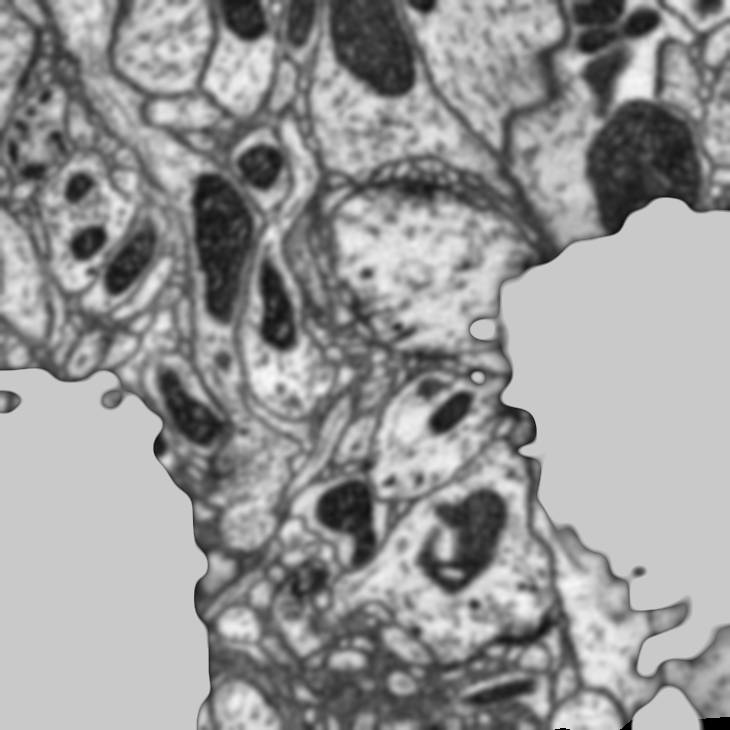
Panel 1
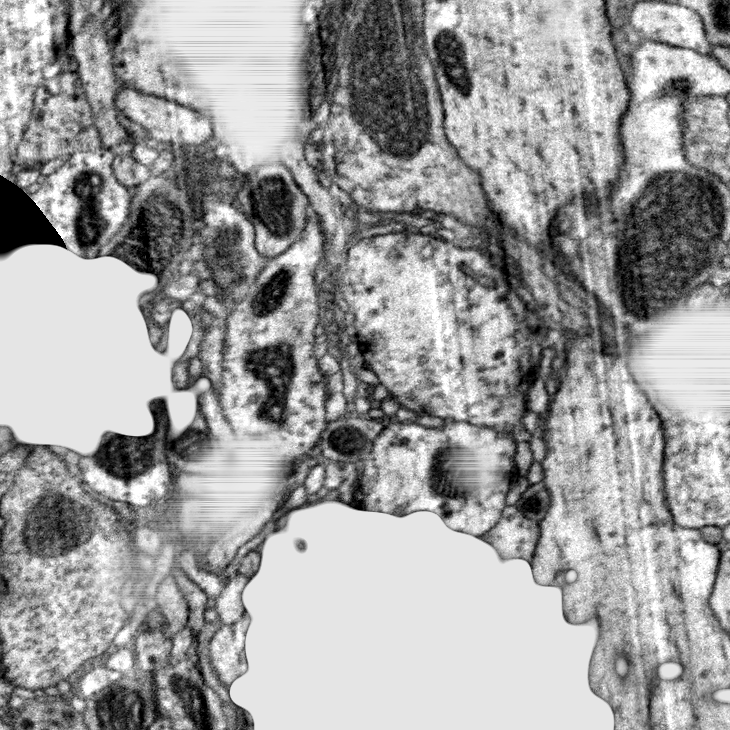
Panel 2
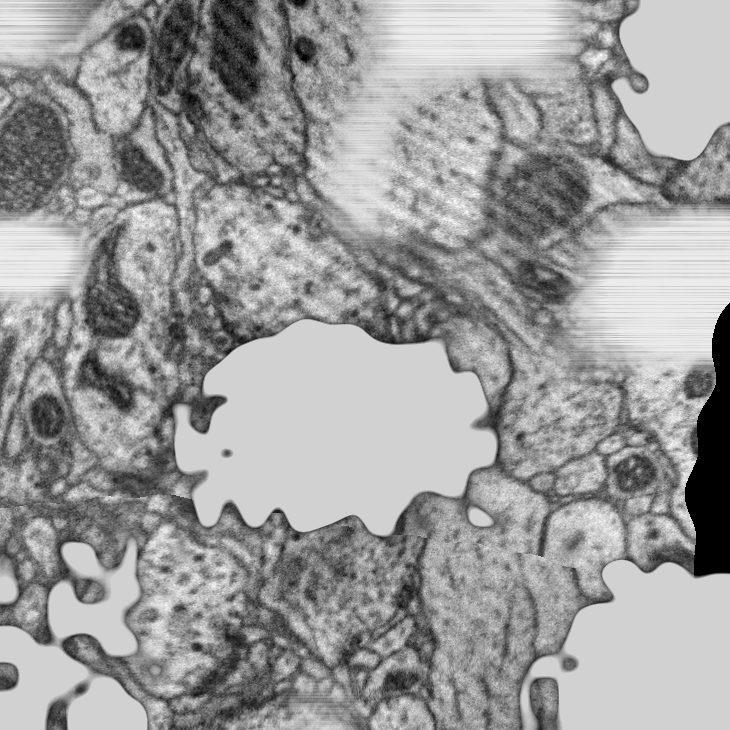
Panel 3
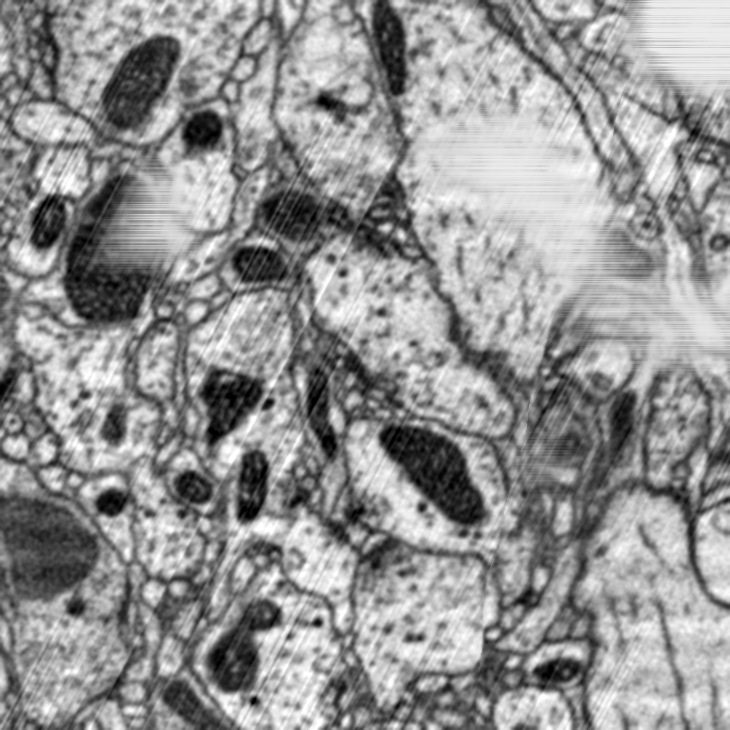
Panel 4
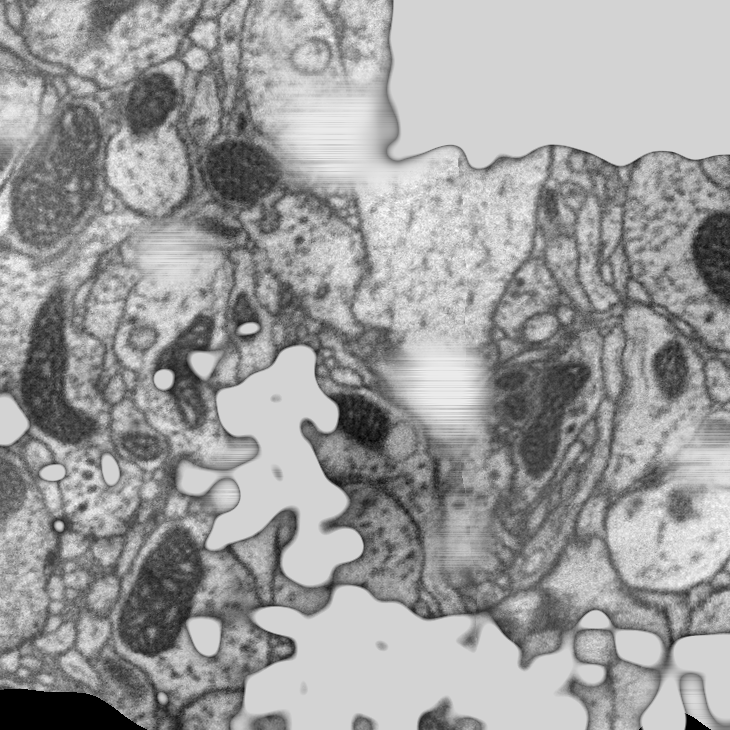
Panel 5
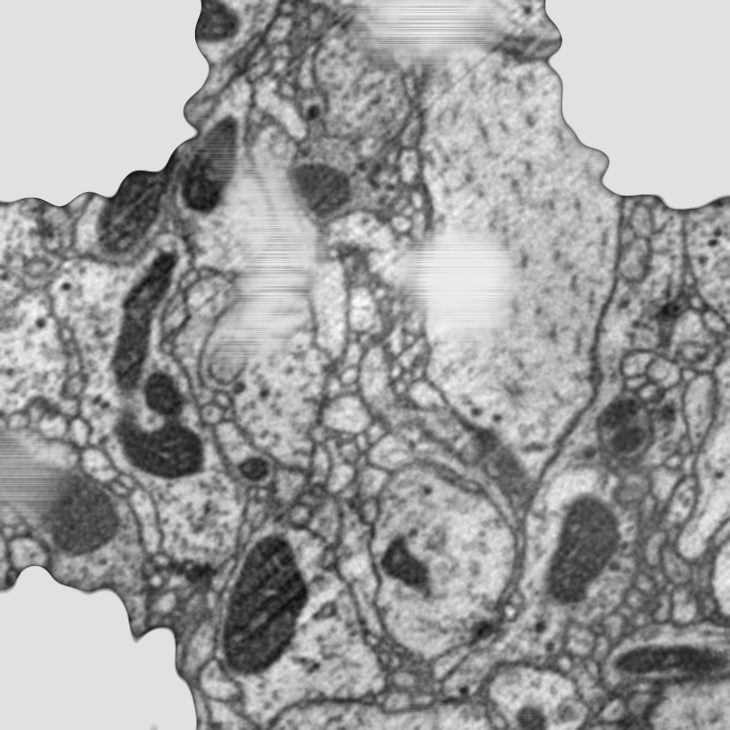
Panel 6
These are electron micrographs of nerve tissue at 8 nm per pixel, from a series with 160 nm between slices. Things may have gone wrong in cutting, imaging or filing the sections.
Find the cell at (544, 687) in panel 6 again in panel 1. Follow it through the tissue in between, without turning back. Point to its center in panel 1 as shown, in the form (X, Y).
(586, 724)

